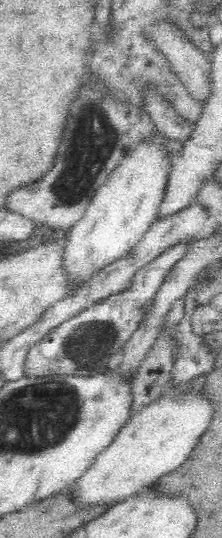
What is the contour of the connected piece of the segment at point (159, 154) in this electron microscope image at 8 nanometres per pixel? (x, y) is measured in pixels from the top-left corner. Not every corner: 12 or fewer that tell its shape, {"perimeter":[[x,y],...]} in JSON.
{"perimeter":[[141,136],[67,229],[78,286],[159,217],[175,157]]}

